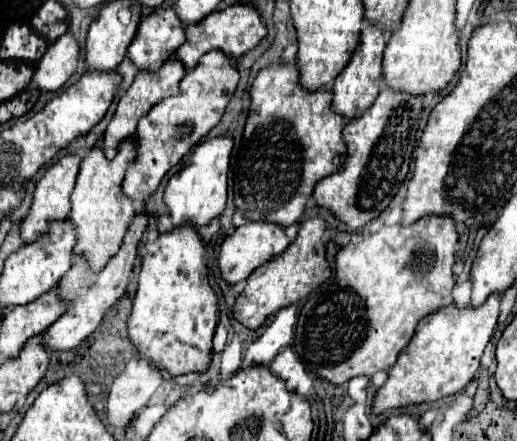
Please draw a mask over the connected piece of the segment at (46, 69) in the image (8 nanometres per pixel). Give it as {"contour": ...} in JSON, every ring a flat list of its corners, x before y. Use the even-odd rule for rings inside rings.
{"contour":[[66,32,62,38,54,40,48,46,46,54,40,58,30,88,40,88,48,92,62,88,66,80,76,72,78,56,80,56,78,40,74,38,72,32]]}

